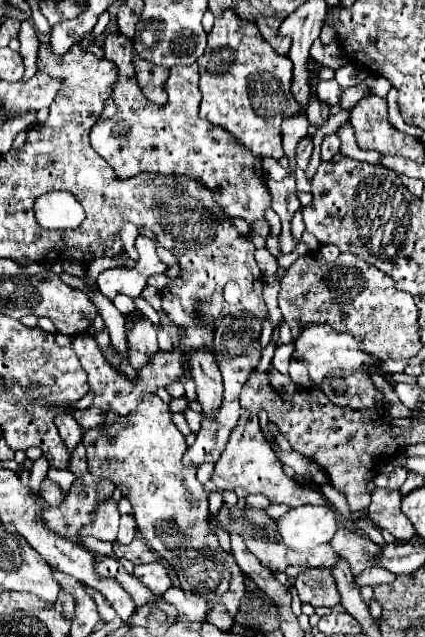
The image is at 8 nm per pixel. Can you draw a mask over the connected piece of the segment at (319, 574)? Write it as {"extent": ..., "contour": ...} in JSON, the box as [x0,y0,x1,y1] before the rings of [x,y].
{"extent":[294,569,340,607],"contour":[[[306,569],[296,577],[294,585],[302,603],[310,603],[312,607],[340,605],[340,593],[328,569]]]}

